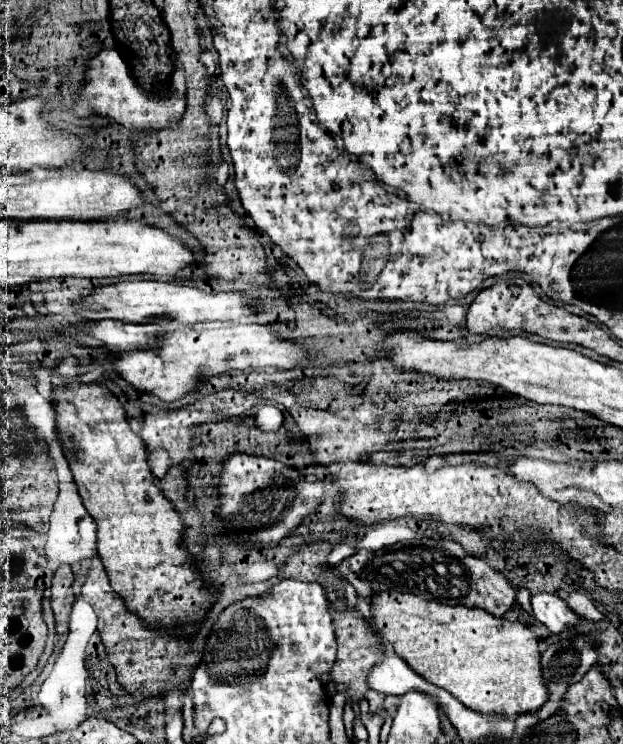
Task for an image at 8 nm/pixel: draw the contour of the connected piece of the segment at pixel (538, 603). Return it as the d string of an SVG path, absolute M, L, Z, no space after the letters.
M546 592L534 594L532 608L536 620L540 620L552 634L560 634L572 626L578 626L578 616L564 600L560 600L554 594L546 594Z

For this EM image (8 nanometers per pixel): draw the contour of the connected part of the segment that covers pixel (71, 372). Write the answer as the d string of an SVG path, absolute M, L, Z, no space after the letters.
M66 358L60 366L54 368L54 372L62 374L62 376L70 376L70 378L76 378L78 376L78 364L76 364L76 358Z

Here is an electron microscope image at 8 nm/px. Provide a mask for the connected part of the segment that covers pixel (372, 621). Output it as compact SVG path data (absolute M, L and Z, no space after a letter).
M396 590L372 594L370 614L366 616L366 620L370 628L376 634L380 634L382 640L386 640L386 644L392 644L394 652L402 660L406 660L406 664L414 672L430 680L430 684L436 684L446 692L450 692L470 710L516 718L526 712L536 712L548 700L548 690L544 686L544 678L540 670L538 640L534 632L524 624L512 624L506 618L490 616L482 608L448 606L448 604L424 600L408 592L402 594Z

